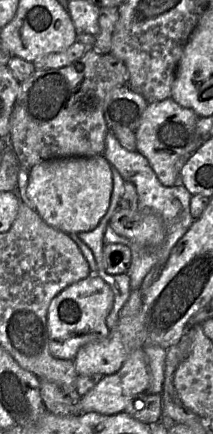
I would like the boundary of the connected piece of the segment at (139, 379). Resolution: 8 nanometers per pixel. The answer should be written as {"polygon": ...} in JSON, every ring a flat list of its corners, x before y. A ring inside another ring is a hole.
{"polygon":[[131,347,121,369,115,374,104,376,80,398,80,413,115,415,124,412,132,400,147,393,149,382,150,374,144,347]]}

